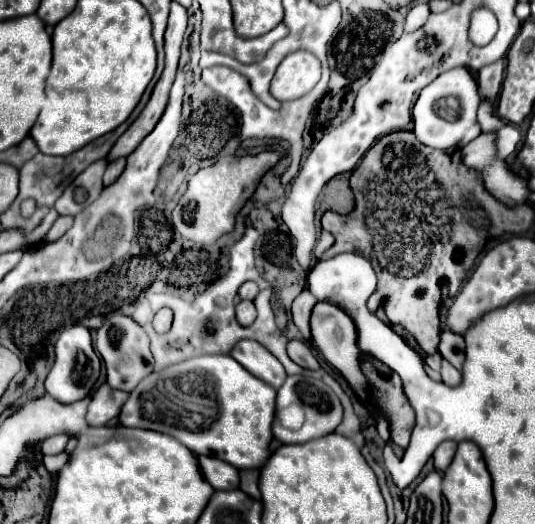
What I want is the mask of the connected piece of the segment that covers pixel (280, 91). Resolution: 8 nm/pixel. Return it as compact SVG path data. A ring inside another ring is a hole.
M294 51L276 69L270 93L278 101L292 101L306 95L318 81L320 61L308 51Z

